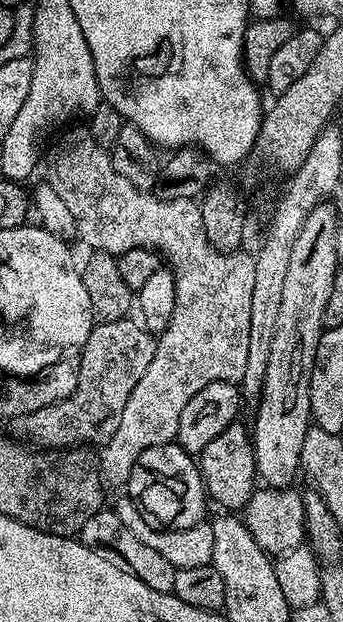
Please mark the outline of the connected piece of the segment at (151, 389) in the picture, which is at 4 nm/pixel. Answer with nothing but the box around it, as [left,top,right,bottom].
[45,126,255,489]

